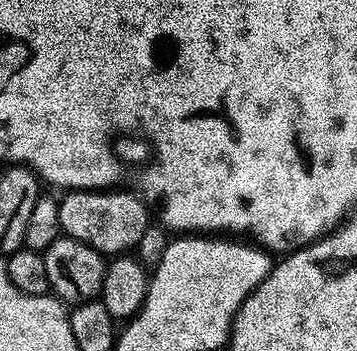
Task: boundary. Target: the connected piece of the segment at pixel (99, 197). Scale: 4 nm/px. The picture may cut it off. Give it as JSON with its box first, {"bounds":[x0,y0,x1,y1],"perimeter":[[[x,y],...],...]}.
{"bounds":[59,191,151,258],"perimeter":[[[66,191],[59,200],[59,226],[62,233],[91,246],[106,258],[132,253],[139,238],[143,238],[143,230],[151,227],[151,212],[146,201],[136,191],[133,191],[134,193],[117,191]]]}

